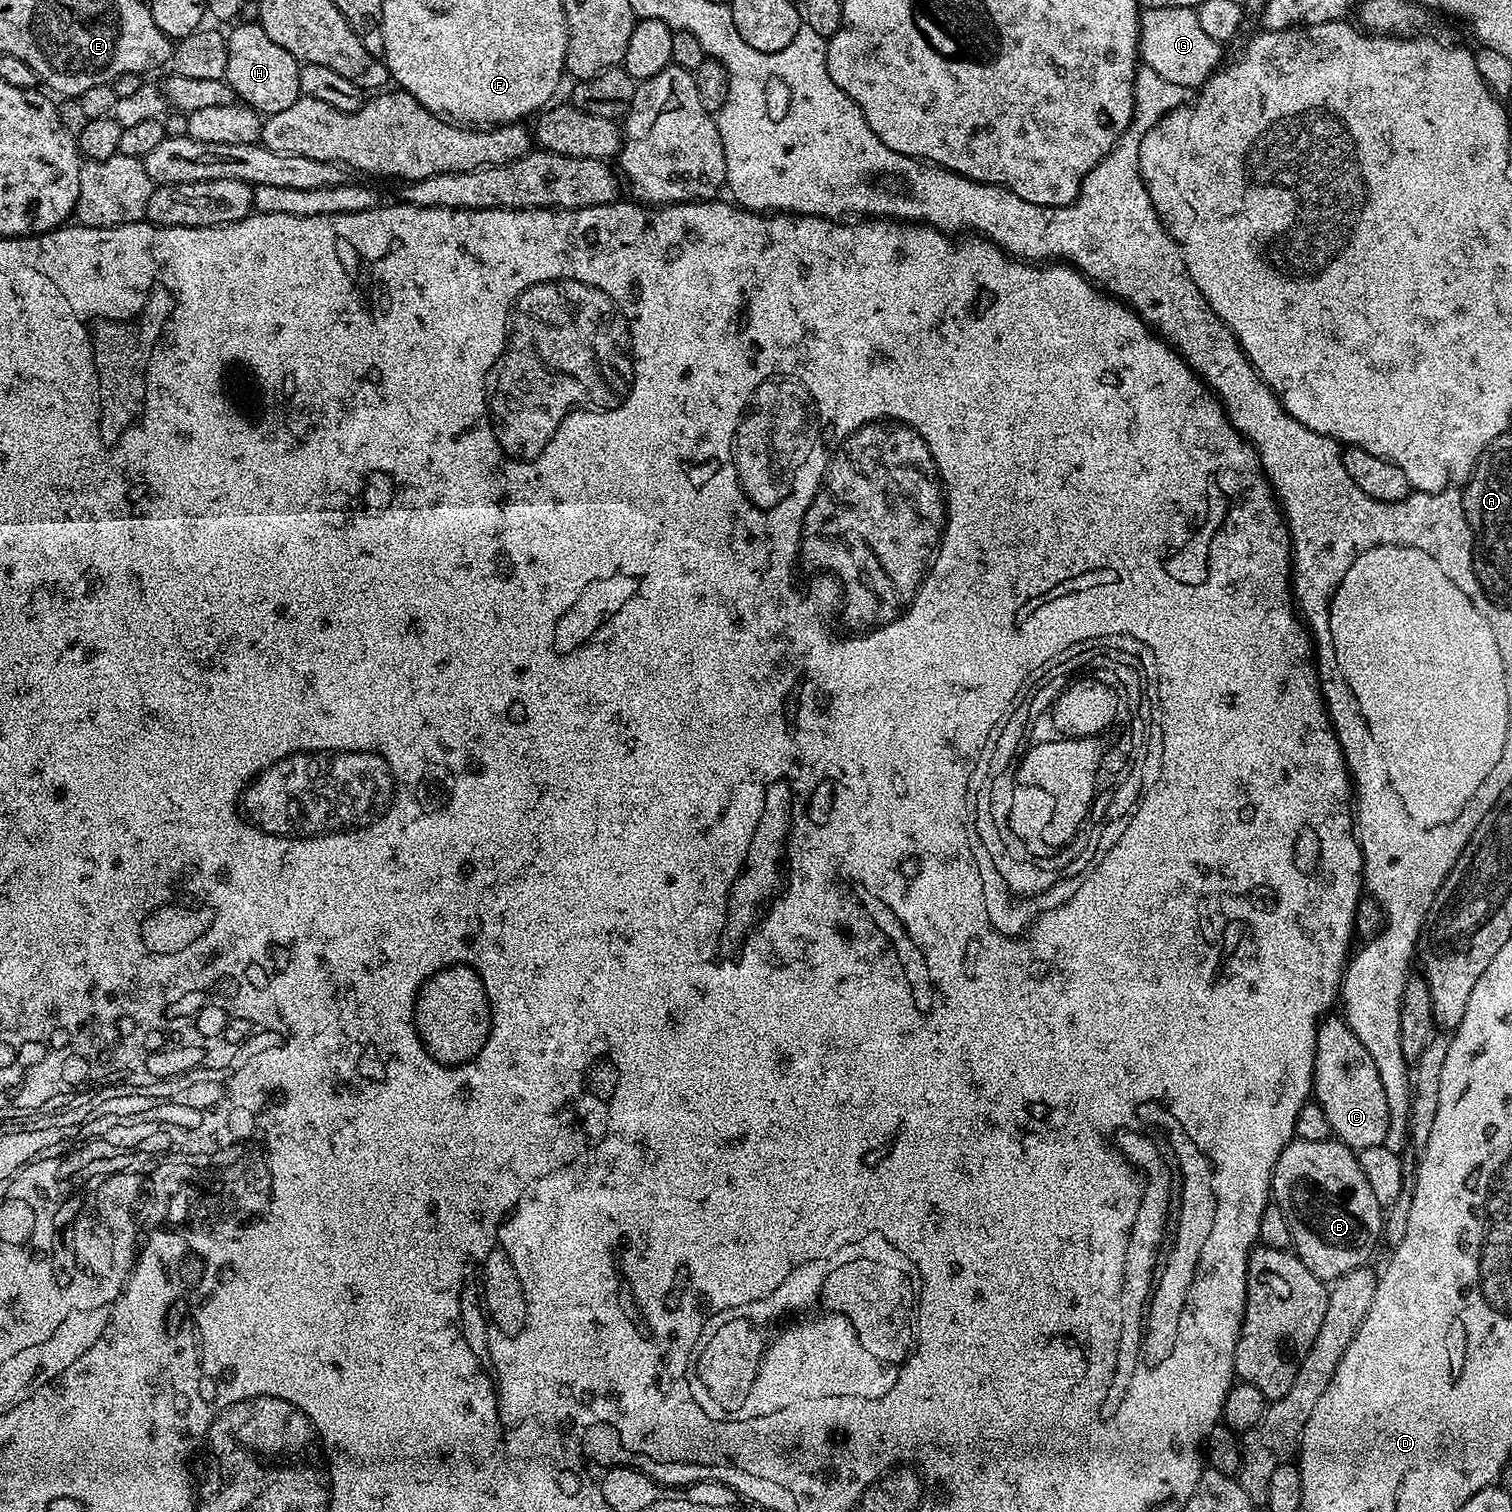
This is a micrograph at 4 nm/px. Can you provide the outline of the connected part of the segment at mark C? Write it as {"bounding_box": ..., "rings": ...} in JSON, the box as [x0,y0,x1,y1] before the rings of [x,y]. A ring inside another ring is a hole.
{"bounding_box":[1312,1014,1390,1150],"rings":[[[1336,1014],[1329,1015],[1321,1020],[1316,1029],[1316,1061],[1312,1071],[1312,1096],[1314,1097],[1314,1103],[1322,1106],[1322,1110],[1326,1114],[1326,1122],[1330,1122],[1332,1127],[1332,1136],[1339,1140],[1340,1143],[1346,1145],[1347,1148],[1359,1150],[1384,1143],[1386,1130],[1390,1126],[1390,1110],[1386,1110],[1386,1090],[1382,1090],[1382,1078],[1378,1078],[1378,1069],[1374,1066],[1374,1058],[1370,1058],[1370,1050],[1366,1050],[1366,1046],[1362,1046],[1362,1042],[1358,1042],[1358,1038],[1350,1030],[1347,1020]]]}

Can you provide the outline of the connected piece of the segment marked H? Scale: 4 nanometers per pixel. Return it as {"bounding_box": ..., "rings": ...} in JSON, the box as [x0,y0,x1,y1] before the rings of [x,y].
{"bounding_box":[224,22,301,117],"rings":[[[258,22],[239,24],[235,25],[237,28],[233,32],[227,33],[228,53],[224,79],[228,81],[233,93],[249,108],[265,117],[294,106],[294,102],[298,102],[301,97],[298,86],[301,61],[294,54],[282,50],[282,46],[270,39],[270,34],[266,34]]]}

